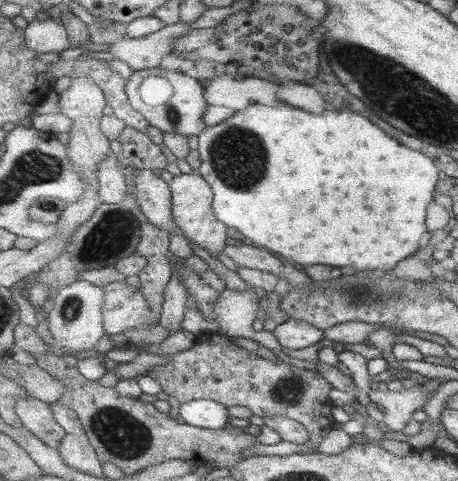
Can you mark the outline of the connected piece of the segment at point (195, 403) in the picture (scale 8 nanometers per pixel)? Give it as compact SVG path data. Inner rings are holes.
M209 399L192 400L179 406L179 414L191 426L223 429L229 423L229 410L220 402Z

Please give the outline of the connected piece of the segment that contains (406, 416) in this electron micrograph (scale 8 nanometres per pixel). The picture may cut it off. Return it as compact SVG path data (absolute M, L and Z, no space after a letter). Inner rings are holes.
M423 384L400 391L369 390L367 395L371 402L382 406L385 410L385 424L391 432L405 432L407 424L411 422L411 414L415 410L424 408L424 404L435 392L424 390Z

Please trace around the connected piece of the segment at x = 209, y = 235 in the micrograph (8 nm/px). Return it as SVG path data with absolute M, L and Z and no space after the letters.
M183 174L175 175L170 182L172 191L172 211L176 225L182 230L183 236L189 242L196 242L201 248L206 248L215 256L219 252L224 252L229 240L227 234L227 225L218 219L214 211L214 188L203 178L203 175L198 174Z

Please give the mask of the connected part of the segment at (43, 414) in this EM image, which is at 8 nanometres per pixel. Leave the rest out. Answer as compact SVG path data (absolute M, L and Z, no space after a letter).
M35 397L20 398L16 408L20 419L33 434L45 444L59 449L66 437L66 430L56 421L51 404Z

